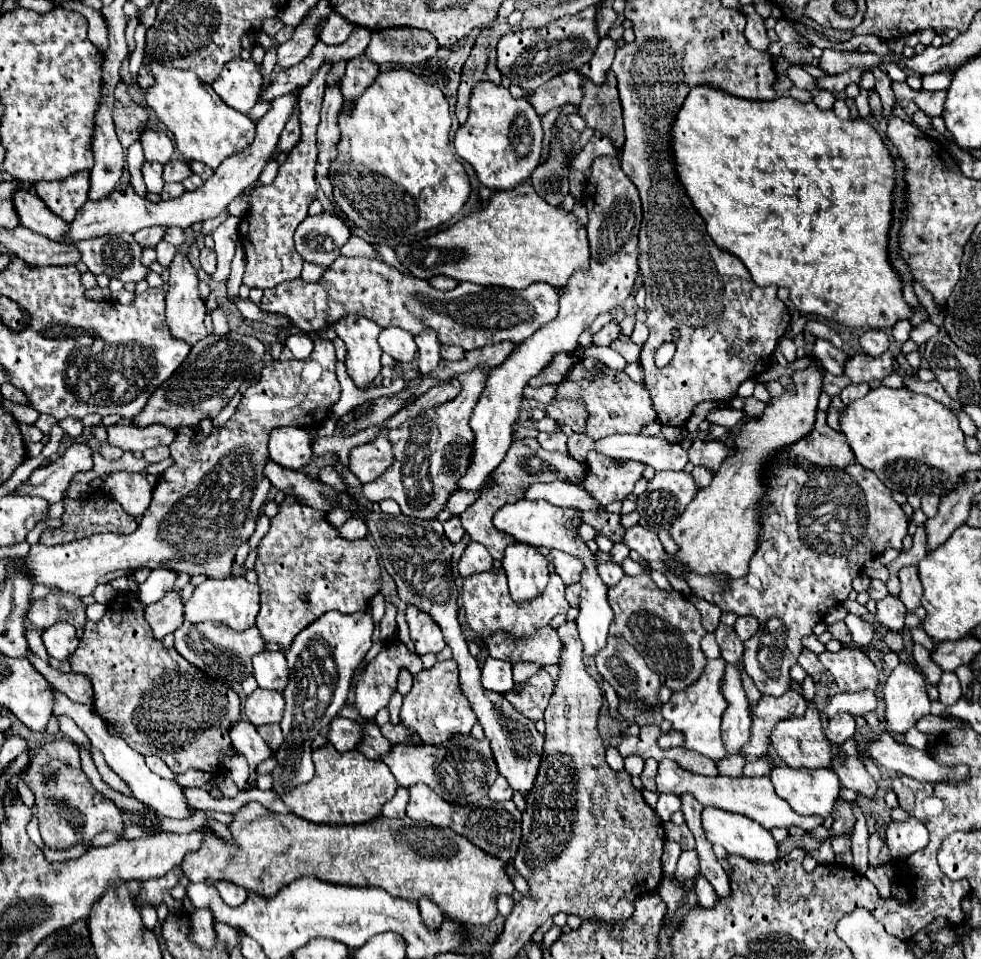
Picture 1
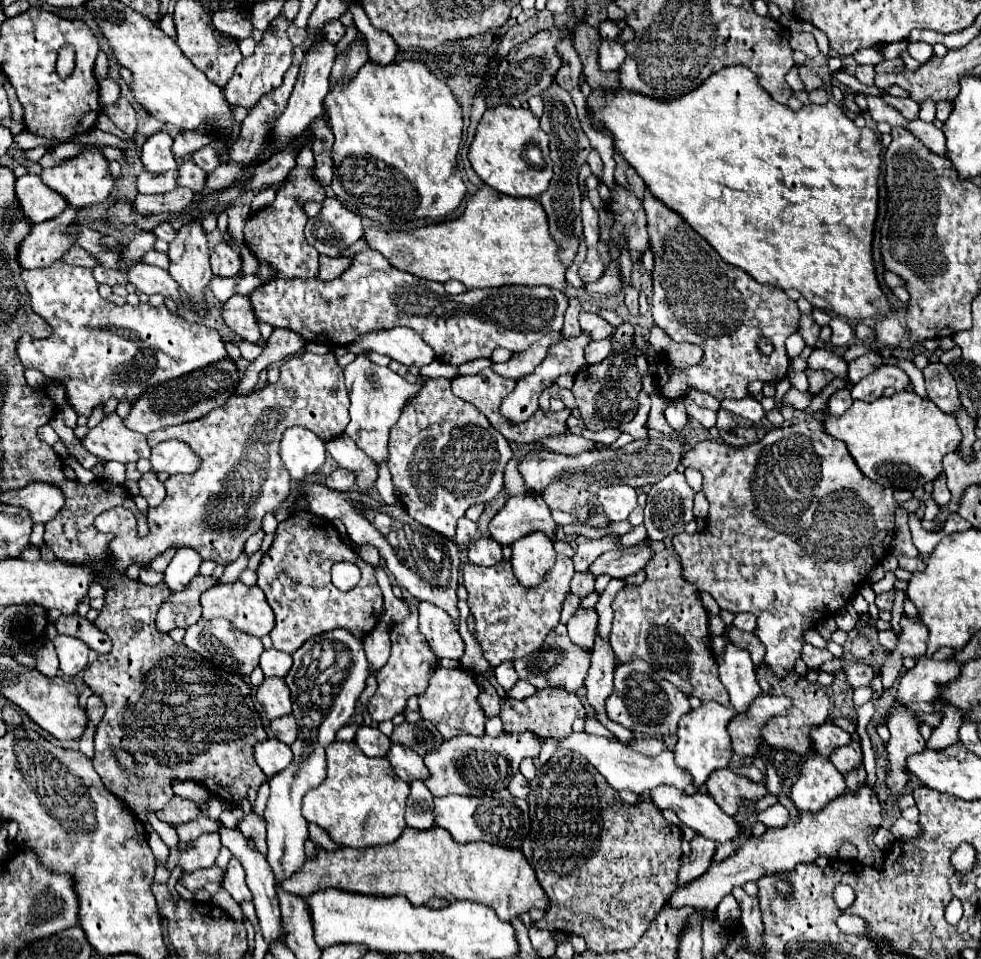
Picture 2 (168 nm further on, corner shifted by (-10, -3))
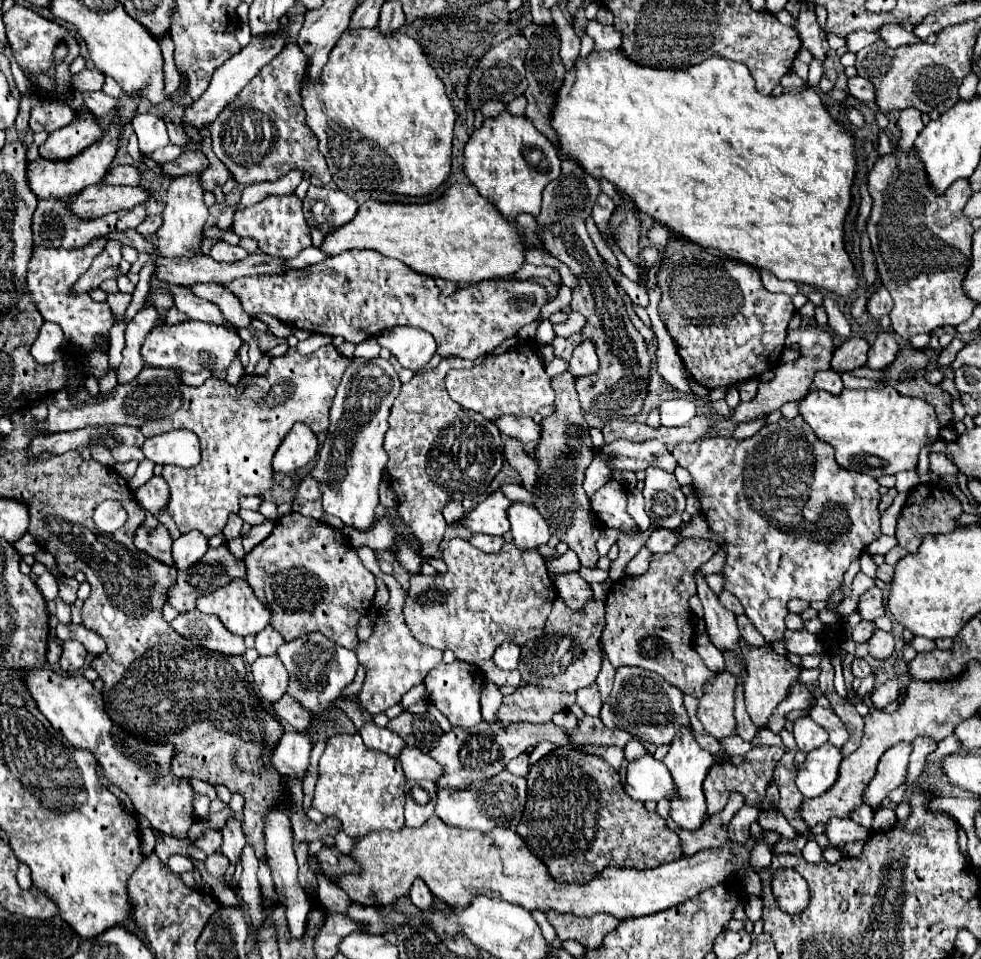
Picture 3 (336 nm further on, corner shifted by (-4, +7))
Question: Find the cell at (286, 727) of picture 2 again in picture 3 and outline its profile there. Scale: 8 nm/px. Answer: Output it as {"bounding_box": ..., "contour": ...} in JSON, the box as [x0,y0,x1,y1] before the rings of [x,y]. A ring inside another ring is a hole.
{"bounding_box":[273,694,313,732],"contour":[[[287,694],[273,704],[273,710],[283,724],[291,726],[297,732],[305,732],[313,722],[313,716],[309,716],[309,712],[305,712],[305,708],[301,708],[301,704],[297,704],[297,700],[289,698]]]}

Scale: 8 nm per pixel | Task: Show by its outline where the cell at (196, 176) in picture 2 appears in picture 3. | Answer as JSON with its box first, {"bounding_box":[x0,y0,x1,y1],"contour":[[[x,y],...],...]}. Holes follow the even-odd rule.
{"bounding_box":[145,144,183,164],"contour":[[[167,144],[165,148],[159,148],[157,152],[145,154],[145,156],[151,158],[151,160],[155,160],[155,162],[159,162],[159,164],[163,164],[163,162],[173,162],[181,152],[183,152],[183,150],[181,150],[179,146],[175,146],[175,144]]]}

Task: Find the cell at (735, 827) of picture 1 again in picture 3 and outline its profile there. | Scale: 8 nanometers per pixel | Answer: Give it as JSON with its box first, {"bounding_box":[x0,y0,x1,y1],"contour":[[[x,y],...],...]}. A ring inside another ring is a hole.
{"bounding_box":[623,752,675,800],"contour":[[[647,752],[645,756],[639,756],[637,760],[631,760],[625,772],[625,786],[623,790],[633,800],[655,800],[661,798],[671,800],[675,790],[671,782],[671,774],[667,766],[653,758],[653,752]]]}

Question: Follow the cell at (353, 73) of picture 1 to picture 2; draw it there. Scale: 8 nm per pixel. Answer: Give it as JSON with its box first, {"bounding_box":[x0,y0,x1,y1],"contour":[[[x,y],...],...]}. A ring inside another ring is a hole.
{"bounding_box":[349,4,397,66],"contour":[[[351,4],[349,6],[355,26],[357,30],[365,36],[367,40],[367,52],[369,52],[369,62],[371,64],[381,64],[381,66],[389,66],[395,62],[397,58],[397,42],[387,34],[387,32],[379,32],[371,26],[367,14],[363,12],[363,8],[359,4]]]}

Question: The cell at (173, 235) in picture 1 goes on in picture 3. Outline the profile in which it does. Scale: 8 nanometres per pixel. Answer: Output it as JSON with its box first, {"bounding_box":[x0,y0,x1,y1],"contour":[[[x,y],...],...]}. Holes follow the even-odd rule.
{"bounding_box":[137,216,161,236],"contour":[[[147,216],[143,222],[141,222],[141,226],[137,226],[137,232],[139,234],[143,234],[143,236],[149,236],[149,234],[155,234],[157,230],[159,230],[159,226],[161,226],[161,216]]]}

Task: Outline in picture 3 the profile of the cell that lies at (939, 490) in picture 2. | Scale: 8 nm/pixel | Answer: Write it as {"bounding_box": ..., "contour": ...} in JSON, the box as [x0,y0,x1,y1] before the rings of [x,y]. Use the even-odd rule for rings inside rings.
{"bounding_box":[929,452,957,478],"contour":[[[933,452],[933,454],[929,454],[929,462],[931,462],[931,470],[933,470],[939,478],[943,478],[943,476],[947,476],[947,474],[951,474],[951,476],[957,474],[957,466],[955,466],[945,454]]]}

